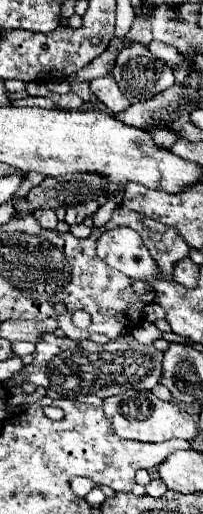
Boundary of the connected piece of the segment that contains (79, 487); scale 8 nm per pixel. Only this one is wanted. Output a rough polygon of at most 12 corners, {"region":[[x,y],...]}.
{"region":[[74,477],[70,481],[72,491],[80,497],[88,495],[94,487],[86,477]]}

